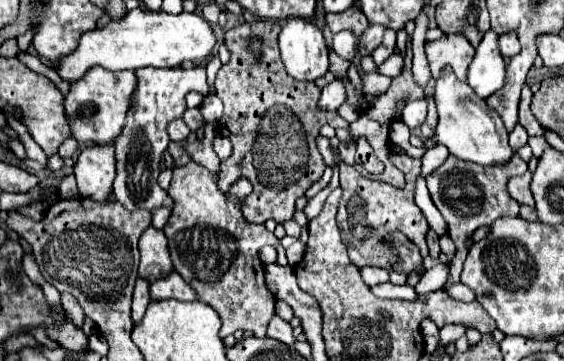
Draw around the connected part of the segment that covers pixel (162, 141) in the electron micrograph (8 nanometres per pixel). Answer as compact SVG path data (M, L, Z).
M138 68L134 70L138 84L132 92L130 98L130 108L126 114L126 124L122 128L122 134L114 140L116 146L116 180L114 180L114 196L116 200L126 208L126 210L152 210L158 206L172 206L172 198L166 194L166 190L162 190L158 186L158 174L160 174L160 158L164 154L164 150L170 144L168 138L168 124L176 118L180 118L186 110L186 102L184 96L188 92L200 92L200 94L208 94L208 82L206 82L206 70L204 68L192 68L192 70L184 70L184 72L156 72L154 68Z

